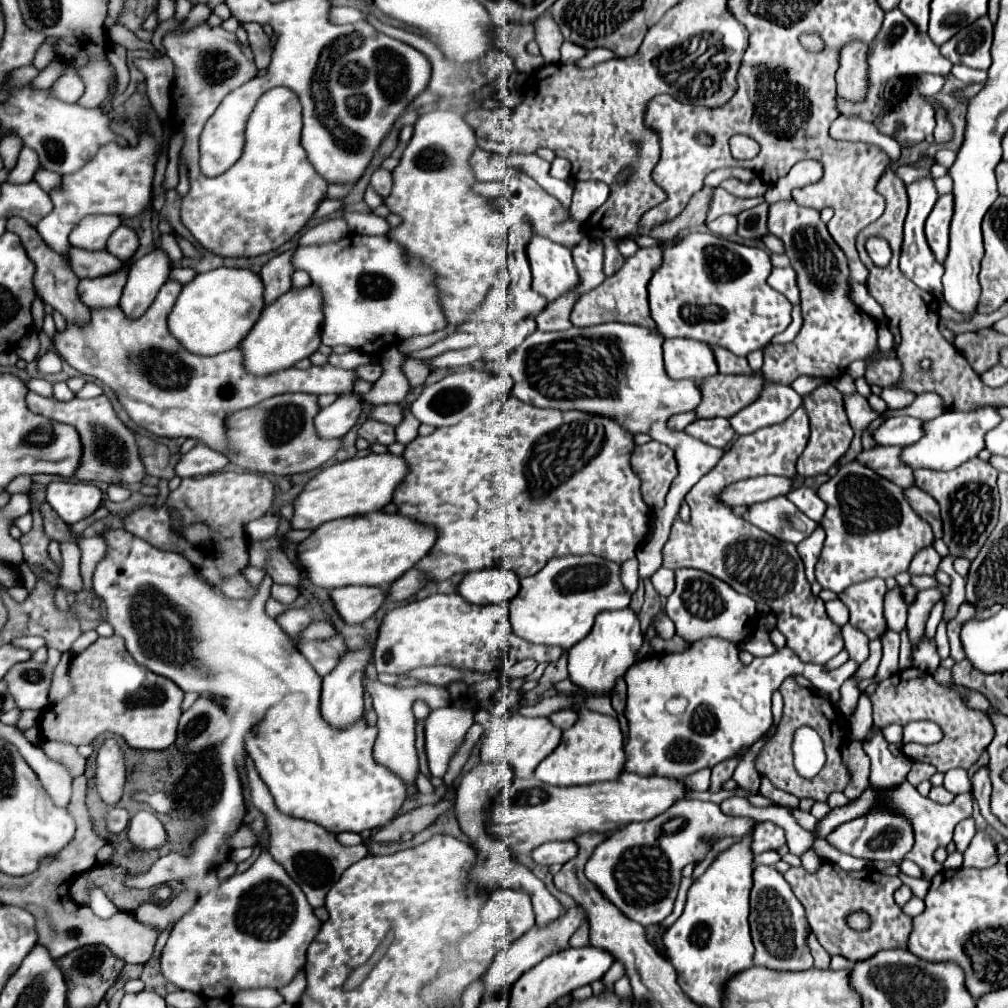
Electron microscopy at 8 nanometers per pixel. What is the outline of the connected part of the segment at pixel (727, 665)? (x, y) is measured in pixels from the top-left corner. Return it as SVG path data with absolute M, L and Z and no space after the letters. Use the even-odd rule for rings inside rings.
M703 638L693 642L685 652L675 654L653 654L633 664L625 674L627 682L627 722L629 722L629 744L625 746L627 754L627 772L635 772L639 776L667 776L667 778L683 778L703 768L713 768L719 762L737 758L743 748L749 748L771 728L771 694L781 686L781 682L791 674L801 674L813 682L823 694L831 698L831 702L839 702L841 684L857 670L857 662L849 660L837 670L823 670L819 664L803 664L791 648L781 648L767 657L756 657L749 666L739 660L737 646L723 638ZM673 700L681 700L683 706L679 710L671 708Z

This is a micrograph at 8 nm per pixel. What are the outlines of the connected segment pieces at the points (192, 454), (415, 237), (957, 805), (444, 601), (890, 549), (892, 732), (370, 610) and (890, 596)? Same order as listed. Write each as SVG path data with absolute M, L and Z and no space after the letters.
M199 442L187 454L181 456L175 470L177 470L177 476L181 476L181 478L205 476L205 474L213 474L213 472L223 470L227 462L229 460L223 454L219 454L219 452L215 452L209 446Z
M453 110L421 114L415 122L413 138L407 144L399 166L393 170L393 190L385 198L389 210L403 218L403 224L393 228L387 236L405 246L405 250L413 256L423 258L423 262L437 272L441 304L447 310L449 324L475 320L473 312L481 306L489 288L497 280L497 272L505 266L505 214L495 210L489 200L471 192L475 178L467 160L475 146L475 132L461 114Z
M903 782L901 786L897 786L891 794L889 794L889 800L893 802L893 806L897 808L897 810L901 810L909 820L911 820L911 824L913 824L913 830L915 830L915 846L913 846L913 850L905 856L907 860L913 860L921 870L925 870L925 876L927 878L933 878L937 872L939 872L939 864L933 860L933 852L939 848L939 846L947 846L949 842L951 842L951 838L953 838L953 830L955 830L955 826L961 822L961 820L965 820L965 818L971 818L971 812L973 812L973 808L971 808L971 794L959 794L959 796L955 796L955 800L951 802L951 804L947 804L947 806L943 806L943 804L937 804L937 802L933 802L933 800L929 800L929 798L925 798L925 796L921 796L919 792L917 792L917 788L915 786L911 786L909 782Z
M433 594L393 608L379 624L373 644L373 662L377 672L401 674L417 666L455 666L477 672L509 670L525 658L537 662L553 662L563 654L557 646L531 644L513 636L507 602L493 606L477 606L459 594Z
M851 460L839 468L817 494L825 500L827 512L821 526L827 534L821 558L815 566L817 582L833 592L843 592L851 584L869 578L893 578L907 572L915 552L933 546L933 530L925 520L913 512L903 488L883 480L883 476L871 472L859 460Z
M890 724L882 729L883 736L891 744L899 744L903 738L903 727L899 724Z
M347 586L331 592L337 612L347 624L359 624L373 616L387 600L387 590L379 586Z
M901 588L889 590L885 596L885 622L887 630L901 632L907 624L907 606L901 596Z

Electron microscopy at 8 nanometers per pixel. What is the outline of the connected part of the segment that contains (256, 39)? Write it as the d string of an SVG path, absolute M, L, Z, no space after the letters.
M243 22L241 24L249 36L251 42L251 50L255 56L255 64L259 70L265 70L271 62L271 48L269 48L269 36L263 32L261 24L255 22Z

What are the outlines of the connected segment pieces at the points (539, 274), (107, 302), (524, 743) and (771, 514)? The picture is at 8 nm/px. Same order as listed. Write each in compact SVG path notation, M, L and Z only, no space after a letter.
M533 234L525 246L525 252L531 264L537 292L543 294L549 302L557 300L579 282L569 248Z
M131 260L123 262L123 272L113 272L111 276L85 278L79 282L79 296L89 308L111 308L119 304L123 286L127 282L127 272Z
M513 714L511 718L503 720L501 724L497 722L485 730L485 734L481 738L481 762L507 760L513 766L515 776L529 778L529 776L533 776L533 770L537 768L537 764L559 746L561 736L563 736L563 730L553 726L547 716Z
M785 496L751 506L743 518L759 526L761 530L777 536L779 540L787 540L793 544L799 544L801 540L811 536L817 528L817 522L799 512L799 508Z

